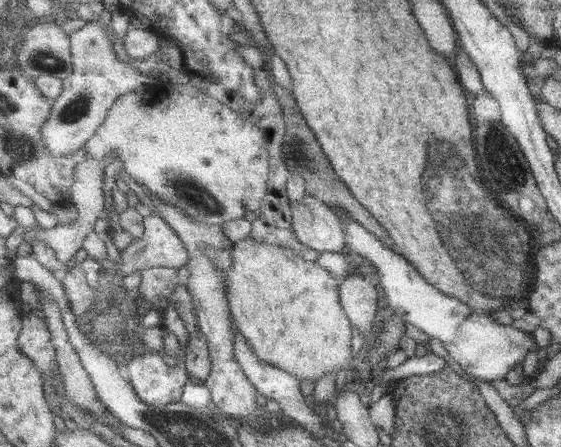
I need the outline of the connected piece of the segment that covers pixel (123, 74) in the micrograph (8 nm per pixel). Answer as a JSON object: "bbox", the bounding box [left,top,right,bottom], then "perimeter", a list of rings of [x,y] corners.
{"bbox":[41,18,154,158],"perimeter":[[[98,18],[71,34],[73,42],[73,70],[65,79],[65,90],[53,104],[52,115],[41,129],[43,142],[49,154],[56,158],[68,158],[84,150],[88,142],[98,134],[99,129],[111,115],[116,102],[128,92],[154,85],[150,76],[142,74],[127,62],[120,62],[112,40],[108,38],[107,26],[110,20]]]}

